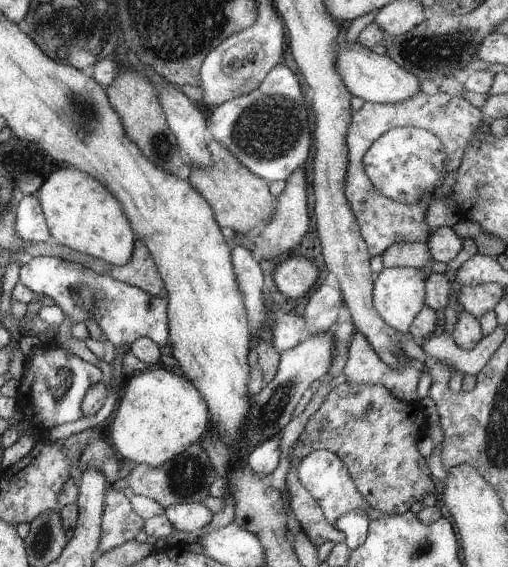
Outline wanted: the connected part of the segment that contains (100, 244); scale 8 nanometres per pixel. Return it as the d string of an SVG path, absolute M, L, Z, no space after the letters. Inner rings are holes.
M57 169L53 171L39 191L35 193L39 205L45 213L51 237L57 245L65 245L83 255L97 257L111 265L127 265L135 247L135 229L129 217L123 211L123 205L115 199L115 195L99 183L95 177L79 171L79 169Z

